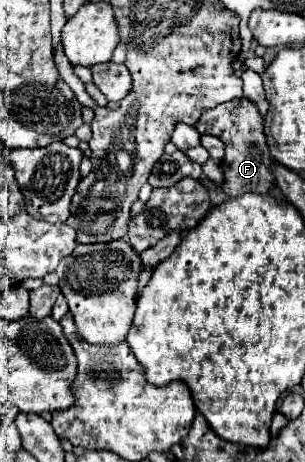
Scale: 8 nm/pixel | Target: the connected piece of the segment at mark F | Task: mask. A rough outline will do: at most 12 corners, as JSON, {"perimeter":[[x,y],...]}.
{"perimeter":[[244,97],[194,125],[226,145],[228,197],[276,187],[262,113]]}

